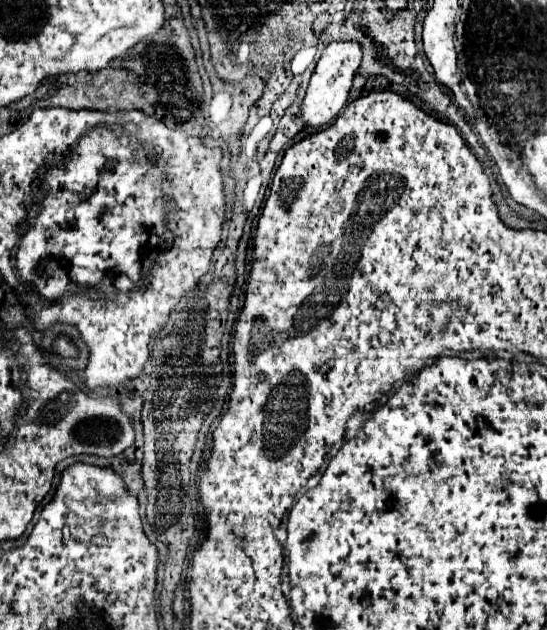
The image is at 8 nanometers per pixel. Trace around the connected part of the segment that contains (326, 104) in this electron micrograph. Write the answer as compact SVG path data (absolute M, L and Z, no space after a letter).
M344 41L344 43L330 43L316 69L314 69L314 75L310 79L310 85L306 89L306 95L304 95L304 101L300 105L302 109L302 121L304 121L304 129L322 129L324 125L328 125L340 111L342 107L346 105L348 101L348 91L352 87L352 79L360 67L360 59L362 59L362 51L360 51L360 45L354 43L354 41Z

